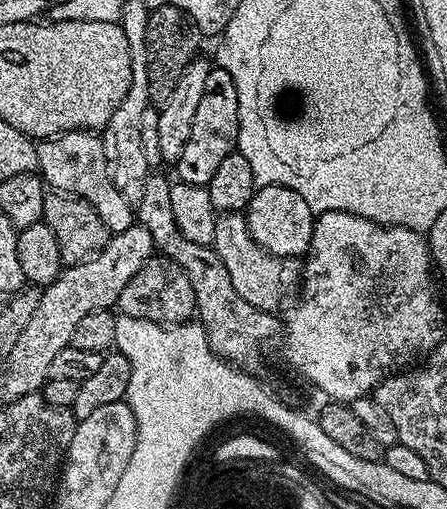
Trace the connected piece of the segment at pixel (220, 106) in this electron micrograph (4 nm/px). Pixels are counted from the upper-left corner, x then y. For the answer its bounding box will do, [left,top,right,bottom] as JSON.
[174,67,238,185]

